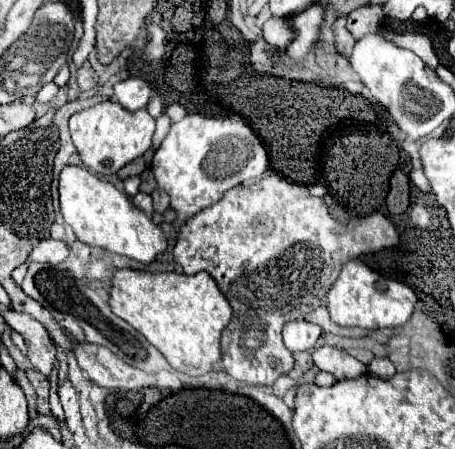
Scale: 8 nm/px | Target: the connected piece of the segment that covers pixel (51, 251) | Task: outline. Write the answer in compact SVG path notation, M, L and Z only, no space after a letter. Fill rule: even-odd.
M44 239L42 243L38 243L38 245L34 247L28 259L55 267L68 257L68 253L70 253L70 251L68 251L68 245L66 245L64 241Z

